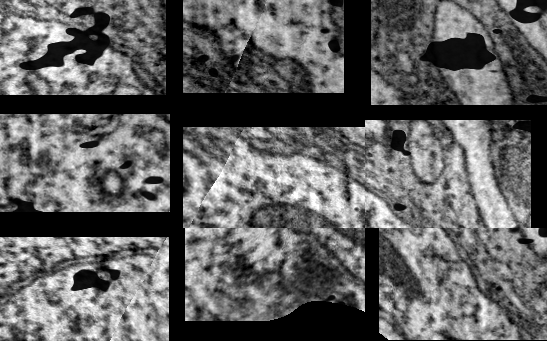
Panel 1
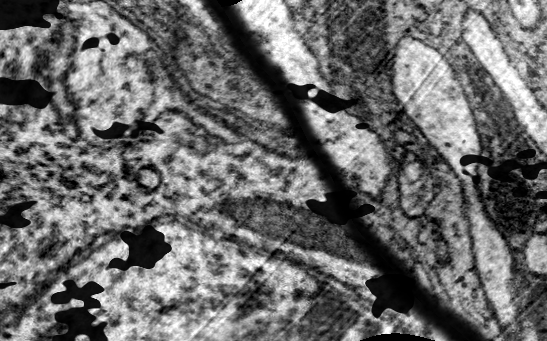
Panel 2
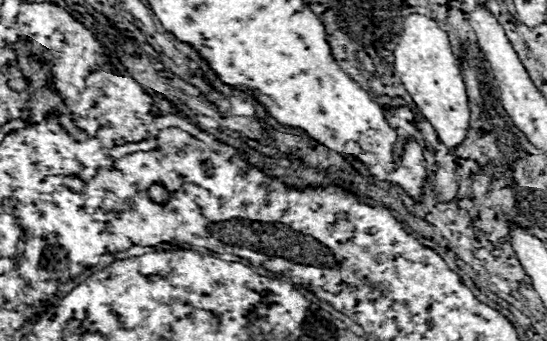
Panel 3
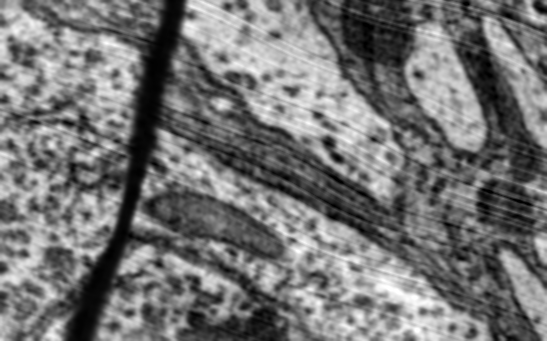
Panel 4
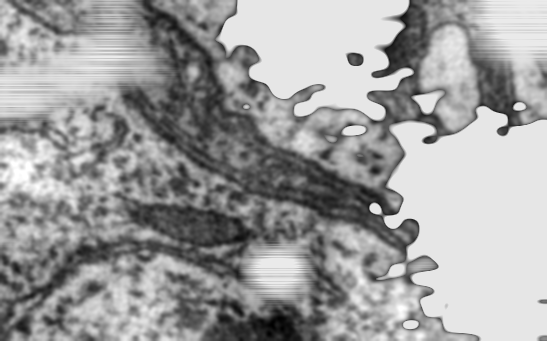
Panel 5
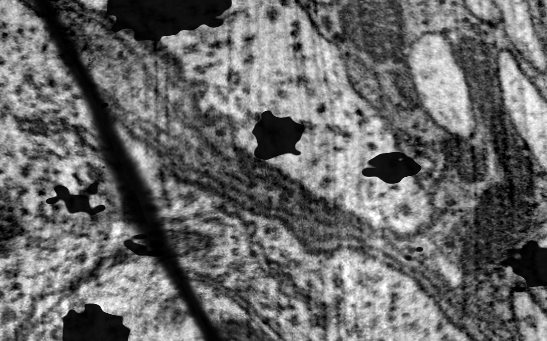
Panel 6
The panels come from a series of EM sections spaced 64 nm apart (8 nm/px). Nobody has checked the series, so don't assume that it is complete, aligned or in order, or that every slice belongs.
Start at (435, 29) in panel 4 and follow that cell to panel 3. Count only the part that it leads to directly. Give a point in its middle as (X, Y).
(429, 70)

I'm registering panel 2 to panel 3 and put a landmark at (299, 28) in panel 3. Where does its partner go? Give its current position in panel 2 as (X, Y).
(294, 56)

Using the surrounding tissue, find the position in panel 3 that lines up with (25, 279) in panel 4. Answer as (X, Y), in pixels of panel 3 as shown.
(21, 281)

